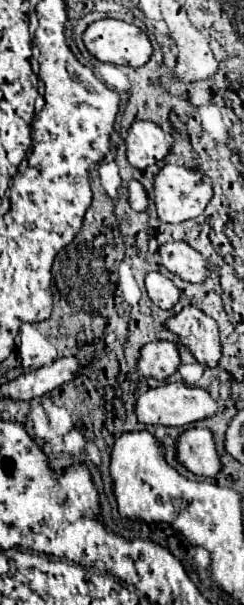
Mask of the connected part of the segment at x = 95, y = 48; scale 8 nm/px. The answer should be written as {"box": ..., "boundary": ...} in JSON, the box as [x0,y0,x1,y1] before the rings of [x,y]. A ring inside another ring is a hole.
{"box":[83,19,153,67],"boundary":[[[101,19],[83,33],[85,47],[99,61],[141,67],[153,55],[153,45],[143,29],[119,19]]]}

